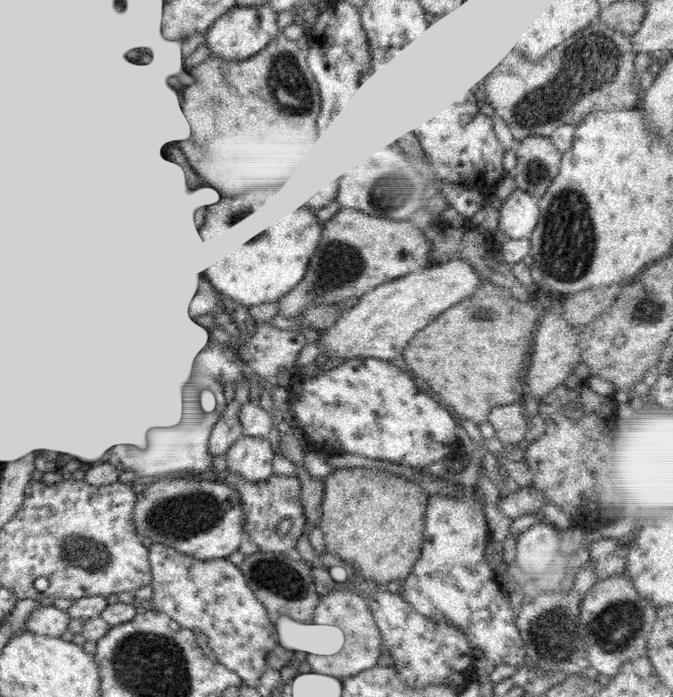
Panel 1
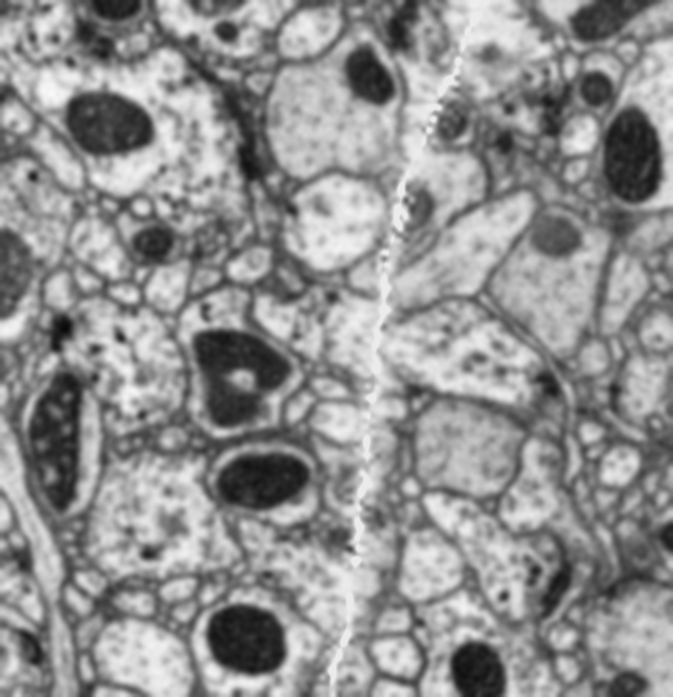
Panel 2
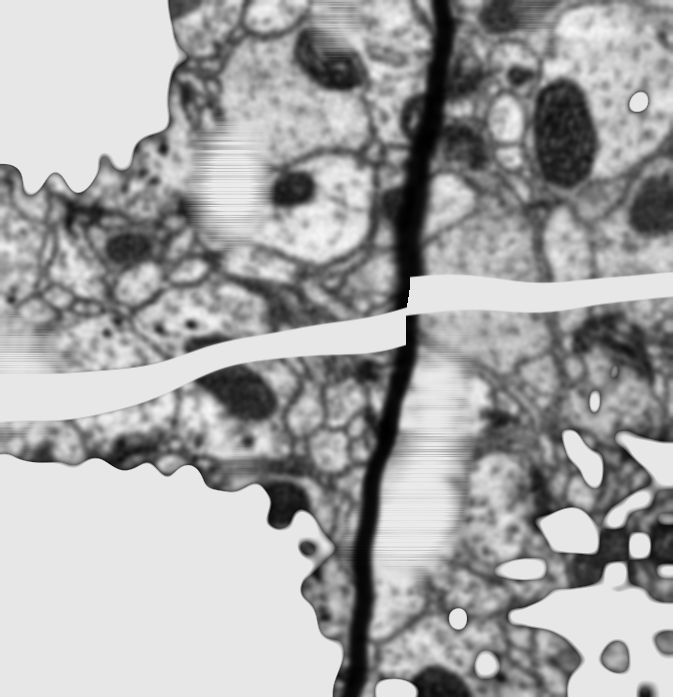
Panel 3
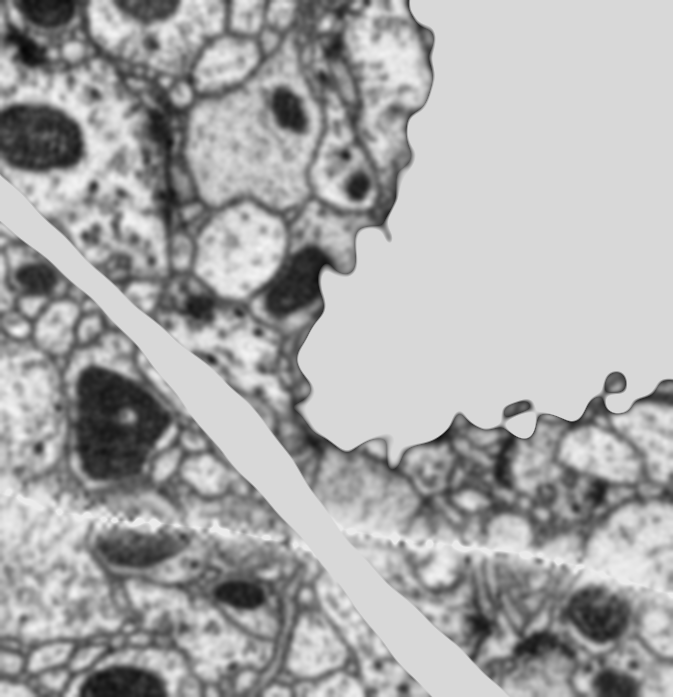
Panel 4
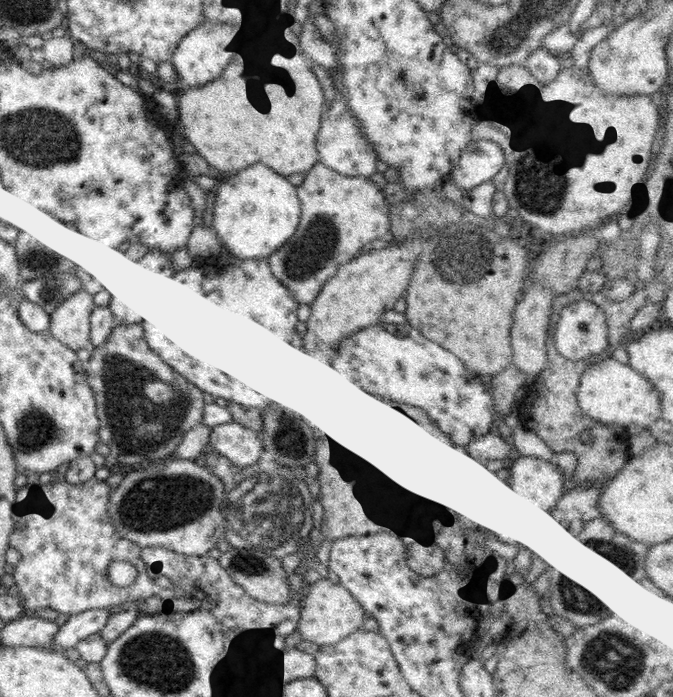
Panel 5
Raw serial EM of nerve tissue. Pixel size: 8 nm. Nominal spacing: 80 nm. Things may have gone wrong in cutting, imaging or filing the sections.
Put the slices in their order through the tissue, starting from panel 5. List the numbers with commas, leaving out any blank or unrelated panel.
5, 4, 2, 1, 3

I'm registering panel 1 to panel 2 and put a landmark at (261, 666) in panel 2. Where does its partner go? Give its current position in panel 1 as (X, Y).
(162, 694)

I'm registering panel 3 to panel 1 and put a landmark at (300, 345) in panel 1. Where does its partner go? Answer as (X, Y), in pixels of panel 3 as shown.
(371, 300)

